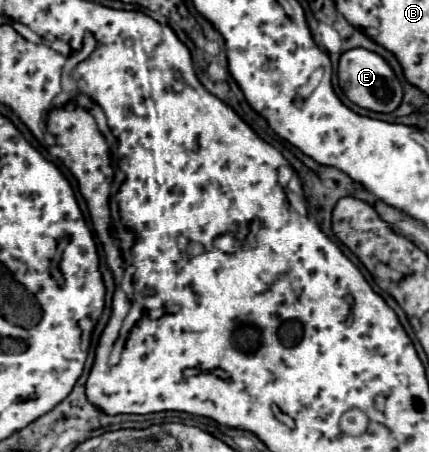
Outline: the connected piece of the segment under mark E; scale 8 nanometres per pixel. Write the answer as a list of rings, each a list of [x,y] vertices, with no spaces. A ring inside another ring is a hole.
[[[354,47],[342,53],[338,65],[338,79],[346,97],[364,109],[376,113],[392,113],[402,101],[402,85],[394,75],[392,67],[378,53],[368,51],[364,47]]]

